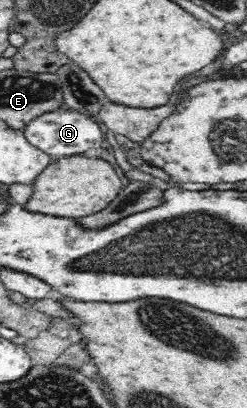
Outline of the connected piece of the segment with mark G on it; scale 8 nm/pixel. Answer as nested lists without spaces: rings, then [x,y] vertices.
[[[61,108],[30,121],[24,132],[29,143],[43,150],[52,159],[79,155],[82,151],[96,150],[106,144],[105,135],[99,130],[99,124],[92,122],[84,113],[64,111]]]

